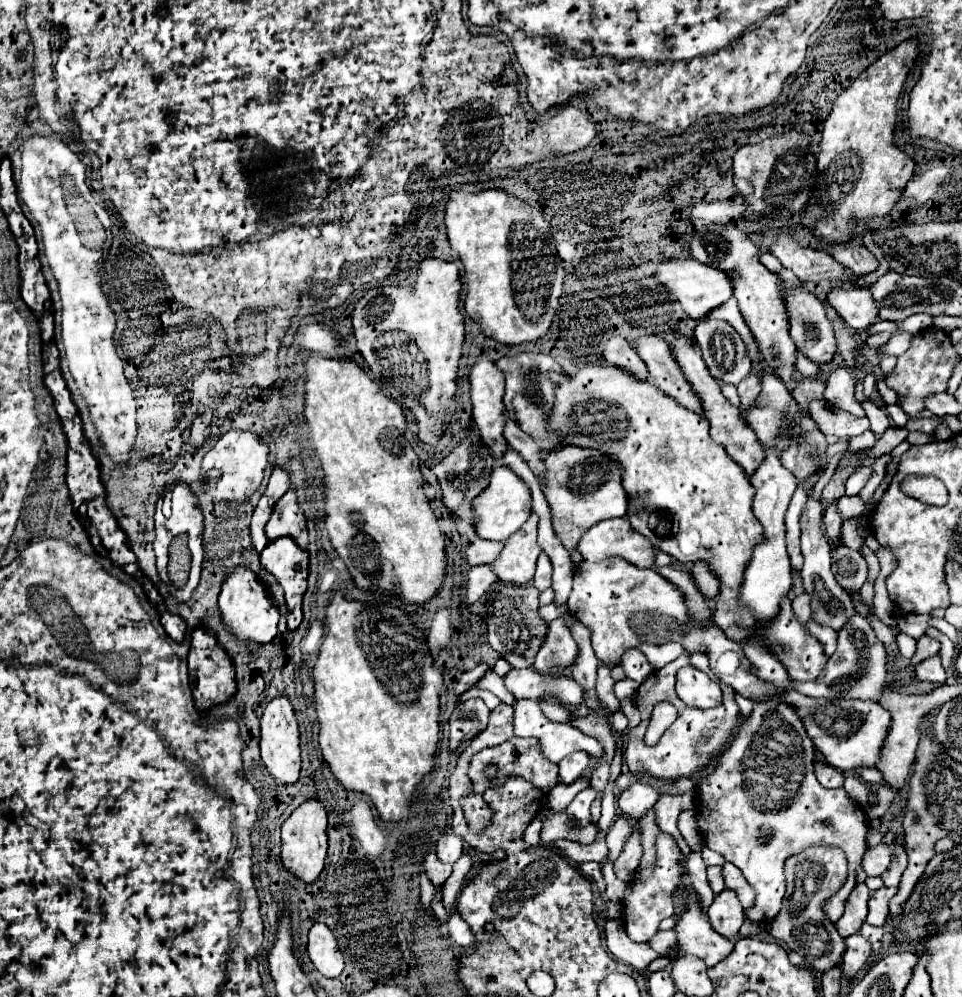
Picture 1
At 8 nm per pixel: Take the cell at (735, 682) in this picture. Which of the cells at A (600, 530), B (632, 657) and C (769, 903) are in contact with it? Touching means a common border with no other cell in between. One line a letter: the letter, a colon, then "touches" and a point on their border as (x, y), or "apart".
A: touches (621, 558)
B: touches (641, 652)
C: touches (764, 698)

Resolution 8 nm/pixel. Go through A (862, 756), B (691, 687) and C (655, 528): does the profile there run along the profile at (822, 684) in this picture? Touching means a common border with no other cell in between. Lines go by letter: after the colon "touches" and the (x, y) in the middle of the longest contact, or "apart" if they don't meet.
A: touches (834, 698)
B: apart
C: touches (817, 675)

